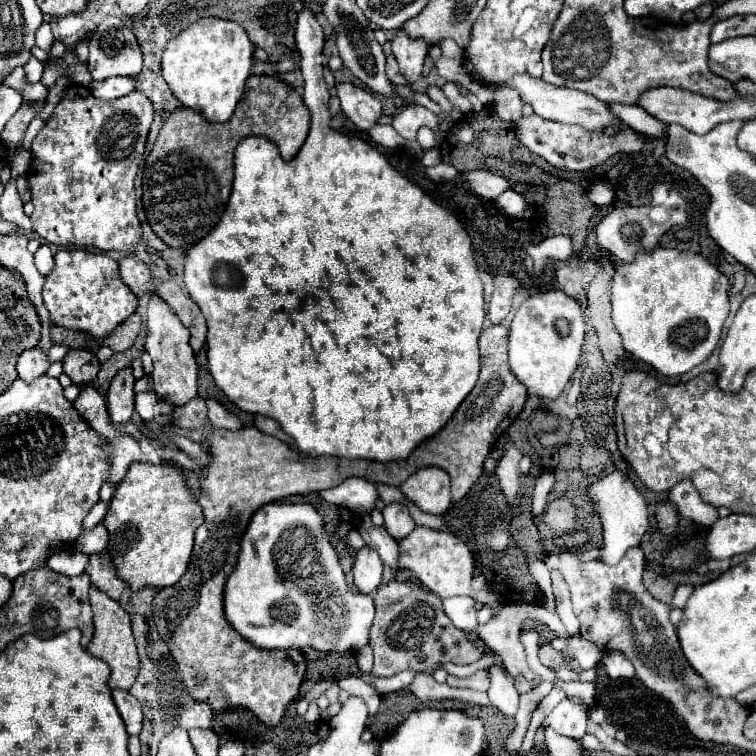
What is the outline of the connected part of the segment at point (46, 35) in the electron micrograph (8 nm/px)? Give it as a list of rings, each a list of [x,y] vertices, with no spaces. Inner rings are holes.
[[[42,24],[36,32],[36,46],[42,48],[42,50],[50,50],[54,44],[54,36],[52,36],[52,30],[50,30],[50,24]]]

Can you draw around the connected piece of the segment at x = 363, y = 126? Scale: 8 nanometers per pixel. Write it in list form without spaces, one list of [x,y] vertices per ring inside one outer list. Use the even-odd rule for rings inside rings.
[[[350,82],[338,84],[338,98],[344,114],[360,128],[360,130],[370,130],[380,114],[382,114],[382,104],[378,98],[374,98],[370,92],[366,92],[360,86],[354,86]]]

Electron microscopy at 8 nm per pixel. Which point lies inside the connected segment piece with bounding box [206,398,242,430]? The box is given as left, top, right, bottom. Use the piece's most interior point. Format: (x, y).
(217, 414)

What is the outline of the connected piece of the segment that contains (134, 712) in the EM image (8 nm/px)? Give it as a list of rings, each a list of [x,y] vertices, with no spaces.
[[[114,690],[112,692],[114,704],[126,724],[126,732],[130,736],[138,736],[142,730],[142,706],[128,690]]]

